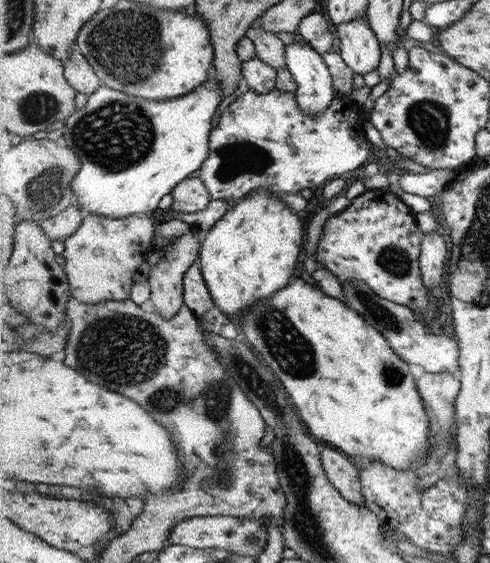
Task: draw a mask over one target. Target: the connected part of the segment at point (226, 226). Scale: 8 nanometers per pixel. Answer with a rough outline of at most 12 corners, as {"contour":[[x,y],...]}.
{"contour":[[256,188],[229,208],[200,263],[236,322],[294,276],[304,228]]}

